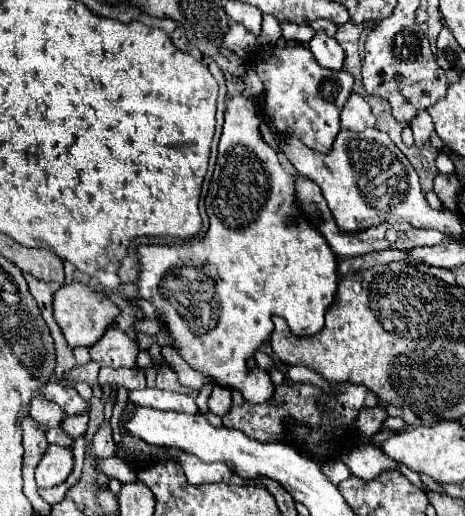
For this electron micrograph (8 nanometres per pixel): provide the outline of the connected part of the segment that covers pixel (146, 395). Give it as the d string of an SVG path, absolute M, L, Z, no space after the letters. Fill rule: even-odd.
M142 388L142 390L128 390L128 398L136 398L138 406L158 408L158 410L174 410L184 414L198 414L198 406L194 398L182 392L164 392L158 388Z

